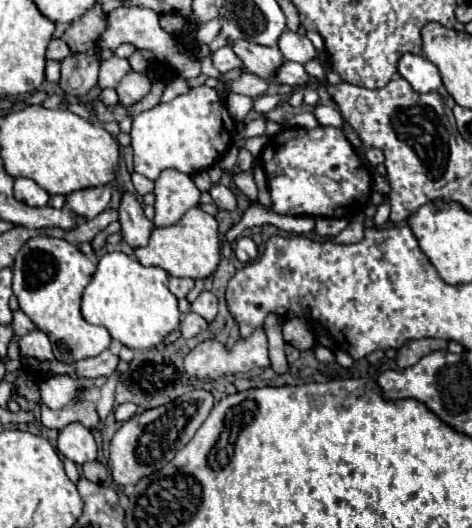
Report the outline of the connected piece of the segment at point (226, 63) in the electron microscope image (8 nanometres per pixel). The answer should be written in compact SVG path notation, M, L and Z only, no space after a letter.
M220 48L216 54L214 54L214 66L222 72L222 74L226 74L226 72L230 72L230 70L234 70L234 68L240 68L240 70L246 70L244 68L244 62L234 54L234 50L232 48Z

